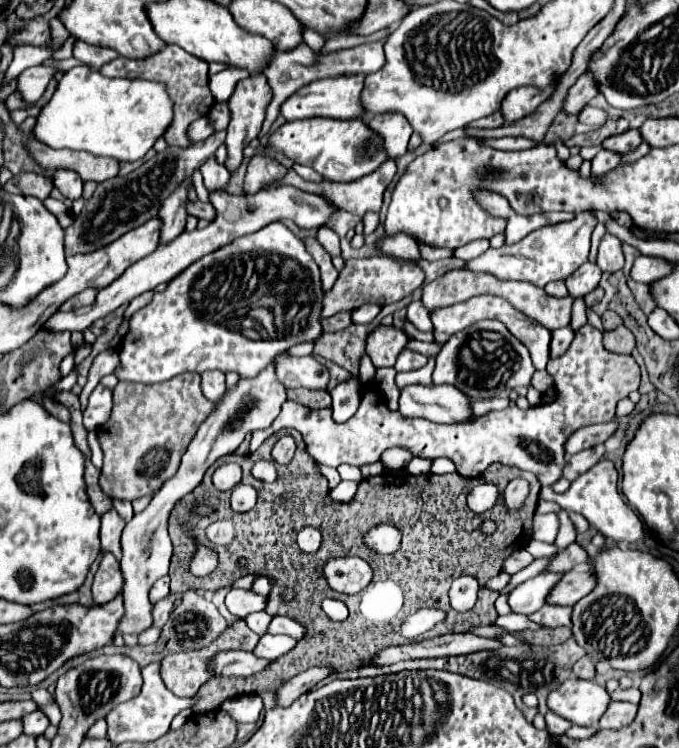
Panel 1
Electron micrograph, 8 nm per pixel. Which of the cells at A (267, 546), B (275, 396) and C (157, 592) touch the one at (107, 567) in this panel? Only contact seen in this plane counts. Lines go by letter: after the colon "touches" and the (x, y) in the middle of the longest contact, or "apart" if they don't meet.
A: apart
B: touches (121, 575)
C: apart

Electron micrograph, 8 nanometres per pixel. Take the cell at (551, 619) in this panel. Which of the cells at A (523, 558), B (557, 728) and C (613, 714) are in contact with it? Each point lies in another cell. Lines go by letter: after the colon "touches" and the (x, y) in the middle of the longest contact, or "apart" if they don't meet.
A: apart
B: apart
C: apart

